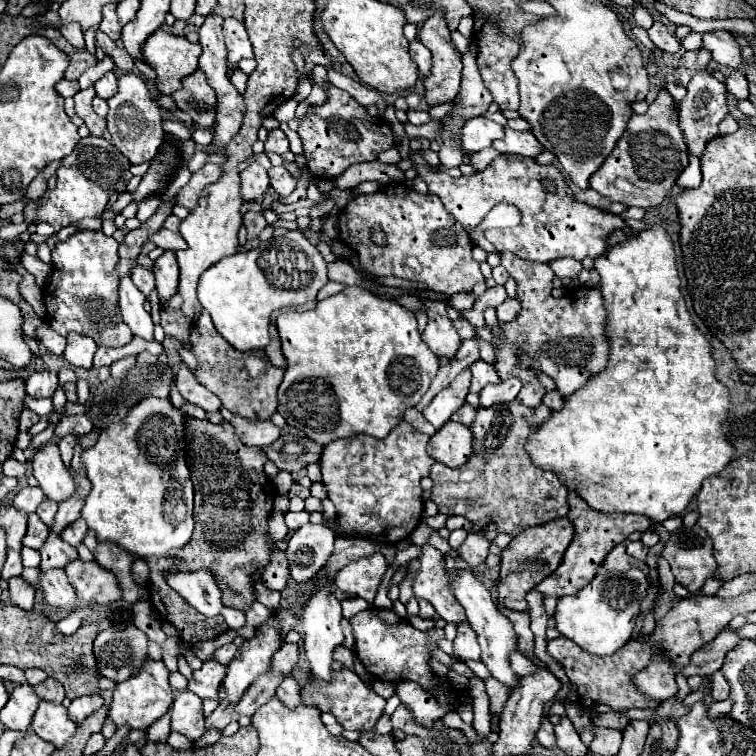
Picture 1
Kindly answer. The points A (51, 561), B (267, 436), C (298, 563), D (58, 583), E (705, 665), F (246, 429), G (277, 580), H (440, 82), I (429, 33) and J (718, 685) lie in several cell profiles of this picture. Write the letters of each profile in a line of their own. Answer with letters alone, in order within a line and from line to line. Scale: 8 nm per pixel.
A
B F
C
D
E
G
H I
J

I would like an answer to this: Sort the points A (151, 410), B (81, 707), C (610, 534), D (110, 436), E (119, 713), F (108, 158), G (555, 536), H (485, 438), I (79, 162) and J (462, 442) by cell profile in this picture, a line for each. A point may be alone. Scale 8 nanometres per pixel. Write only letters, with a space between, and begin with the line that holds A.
A D
B
C
E
F I
G
H
J

